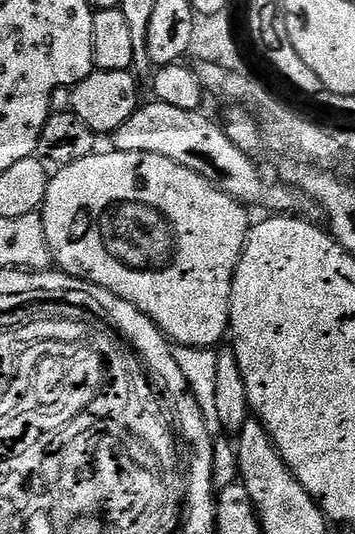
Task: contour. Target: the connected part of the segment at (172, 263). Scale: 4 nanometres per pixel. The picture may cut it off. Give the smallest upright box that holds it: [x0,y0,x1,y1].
[40,151,252,349]

